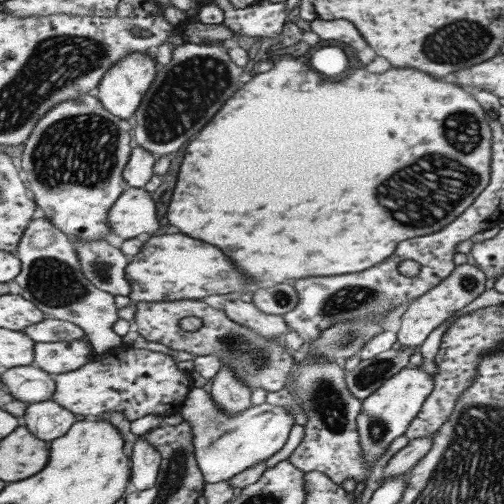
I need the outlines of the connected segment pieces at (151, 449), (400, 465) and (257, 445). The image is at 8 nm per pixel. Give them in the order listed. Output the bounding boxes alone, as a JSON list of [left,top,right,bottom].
[[131,434,162,491],[378,436,430,485],[181,387,297,483]]

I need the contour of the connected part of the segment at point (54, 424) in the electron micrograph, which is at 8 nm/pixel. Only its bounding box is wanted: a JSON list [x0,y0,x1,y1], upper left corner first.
[25,399,79,440]

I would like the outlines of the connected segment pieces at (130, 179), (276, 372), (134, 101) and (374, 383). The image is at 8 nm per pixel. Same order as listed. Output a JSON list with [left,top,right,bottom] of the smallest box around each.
[[123,145,157,188],[135,300,295,392],[95,52,159,118],[347,348,410,400]]

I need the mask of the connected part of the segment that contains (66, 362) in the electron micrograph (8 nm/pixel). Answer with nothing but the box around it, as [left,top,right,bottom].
[34,341,95,376]

